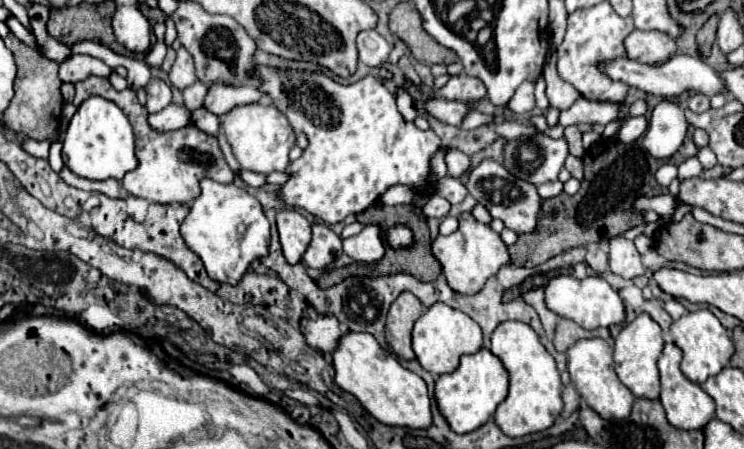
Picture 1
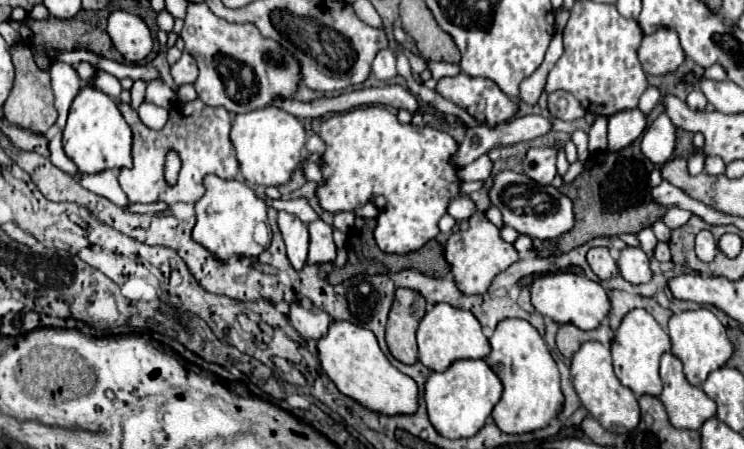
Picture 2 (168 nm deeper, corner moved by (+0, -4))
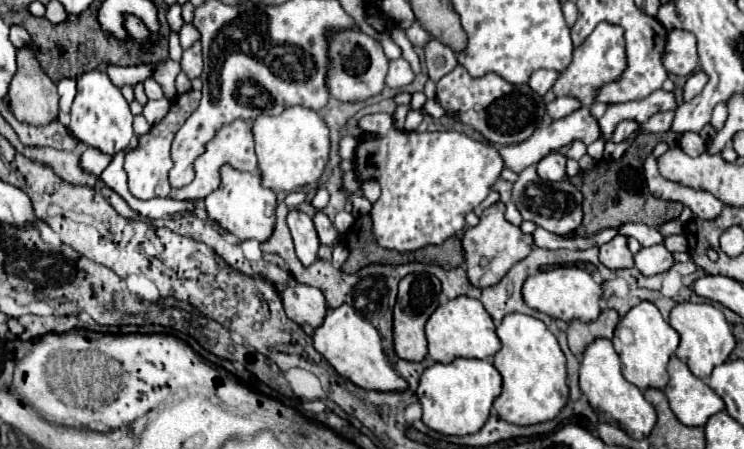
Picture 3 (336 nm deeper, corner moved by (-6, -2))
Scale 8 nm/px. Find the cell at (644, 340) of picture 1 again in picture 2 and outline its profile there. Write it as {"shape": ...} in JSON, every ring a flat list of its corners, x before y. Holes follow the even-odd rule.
{"shape":[[643,308,631,310,621,320,621,326,617,328,613,344,611,344,613,368,615,368,615,374,617,374,619,382,623,386,631,388,635,396,641,396,641,394,659,396,661,388,663,388,661,378,659,378,659,360,669,350,671,350,669,334,657,324,657,320]]}

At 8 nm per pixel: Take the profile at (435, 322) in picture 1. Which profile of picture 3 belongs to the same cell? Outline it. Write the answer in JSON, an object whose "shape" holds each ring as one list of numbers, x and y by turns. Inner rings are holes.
{"shape":[[459,296,439,306,425,324,425,336,429,340,429,356,439,364,449,364,455,358,477,358,487,360,497,354,501,342,495,334,495,326,483,304,469,296]]}

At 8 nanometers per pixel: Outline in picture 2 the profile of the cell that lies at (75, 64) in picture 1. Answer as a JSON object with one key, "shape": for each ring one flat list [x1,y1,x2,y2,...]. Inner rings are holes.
{"shape":[[97,70,97,78,93,80,93,86,97,86,99,90,103,90,107,96,111,96,113,100,119,100,119,94,121,94,121,82,107,74,107,72,99,72]]}

